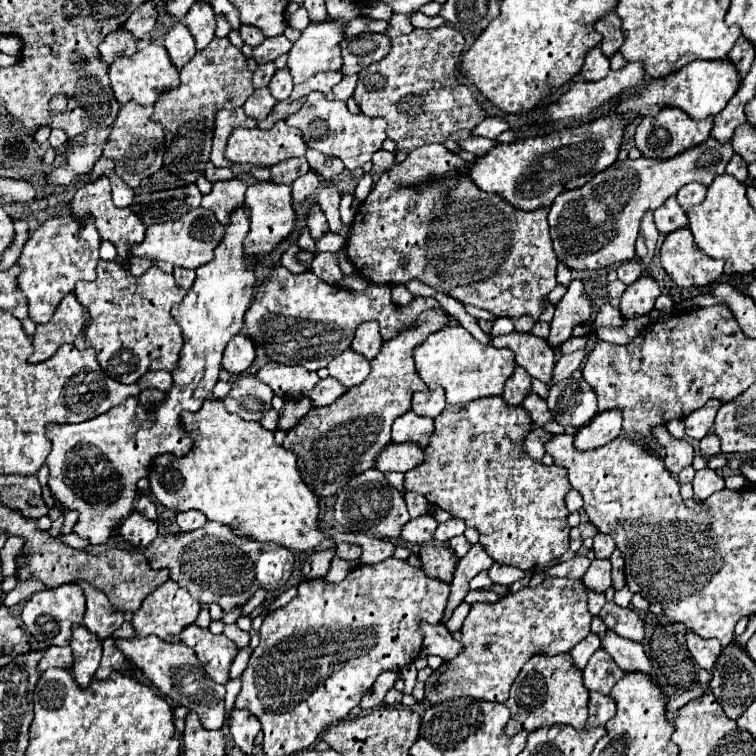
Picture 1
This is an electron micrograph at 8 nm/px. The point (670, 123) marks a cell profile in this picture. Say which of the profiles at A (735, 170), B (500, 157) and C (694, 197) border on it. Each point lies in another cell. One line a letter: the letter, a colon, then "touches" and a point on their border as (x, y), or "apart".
A: apart
B: touches (679, 109)
C: apart

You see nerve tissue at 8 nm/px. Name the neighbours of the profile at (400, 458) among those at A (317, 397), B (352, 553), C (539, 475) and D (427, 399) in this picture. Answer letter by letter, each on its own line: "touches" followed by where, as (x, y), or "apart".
A: apart
B: apart
C: touches (418, 464)
D: apart

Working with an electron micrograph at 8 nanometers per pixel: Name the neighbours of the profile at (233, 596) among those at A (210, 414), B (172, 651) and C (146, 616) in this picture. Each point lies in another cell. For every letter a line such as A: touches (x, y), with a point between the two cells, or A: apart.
A: touches (250, 538)
B: apart
C: touches (187, 590)

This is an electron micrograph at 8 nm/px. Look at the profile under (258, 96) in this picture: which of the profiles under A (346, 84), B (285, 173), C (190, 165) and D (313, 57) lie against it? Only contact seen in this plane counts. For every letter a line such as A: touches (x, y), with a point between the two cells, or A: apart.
A: apart
B: apart
C: touches (248, 97)
D: apart

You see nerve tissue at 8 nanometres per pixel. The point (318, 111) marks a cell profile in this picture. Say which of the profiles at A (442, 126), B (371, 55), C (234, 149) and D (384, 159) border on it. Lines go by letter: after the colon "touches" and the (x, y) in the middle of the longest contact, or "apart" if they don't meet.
A: touches (380, 117)
B: apart
C: touches (299, 130)
D: touches (374, 153)

